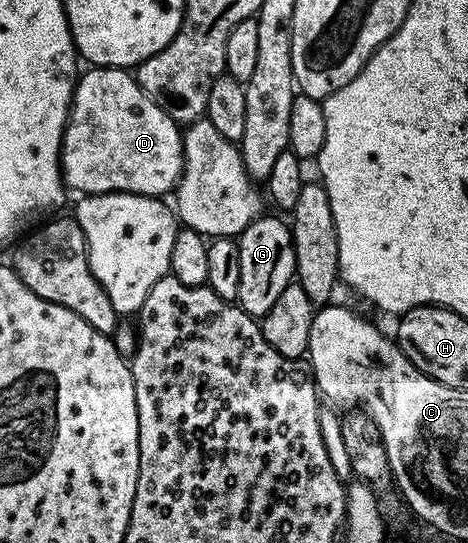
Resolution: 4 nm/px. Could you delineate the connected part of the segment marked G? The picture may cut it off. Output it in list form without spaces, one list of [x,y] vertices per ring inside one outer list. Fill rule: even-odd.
[[[263,214],[244,229],[237,241],[240,250],[240,290],[237,303],[250,316],[261,318],[268,314],[268,310],[272,310],[284,286],[295,279],[292,228],[287,221],[285,224],[274,216]]]

